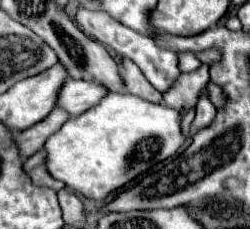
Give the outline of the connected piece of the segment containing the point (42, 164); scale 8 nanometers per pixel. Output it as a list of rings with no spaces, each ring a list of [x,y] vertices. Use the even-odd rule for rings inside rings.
[[[38,150],[36,154],[32,154],[32,156],[24,162],[24,170],[32,176],[32,180],[34,180],[38,186],[48,186],[48,188],[54,188],[54,190],[64,188],[64,182],[52,178],[50,172],[48,172],[48,168],[46,168],[46,150]]]

